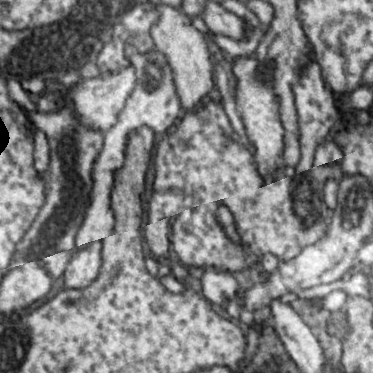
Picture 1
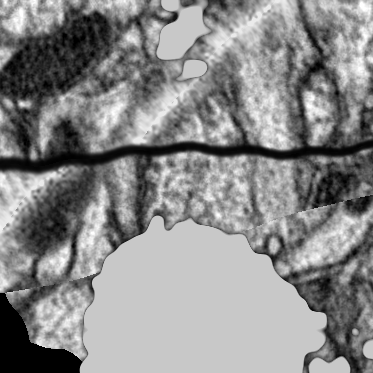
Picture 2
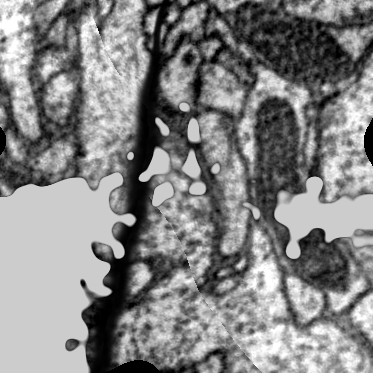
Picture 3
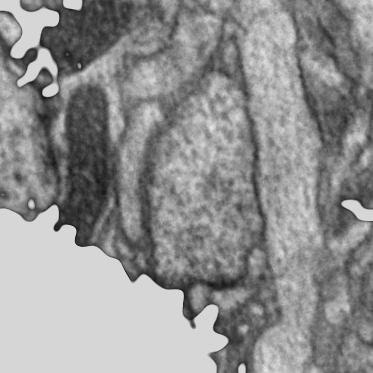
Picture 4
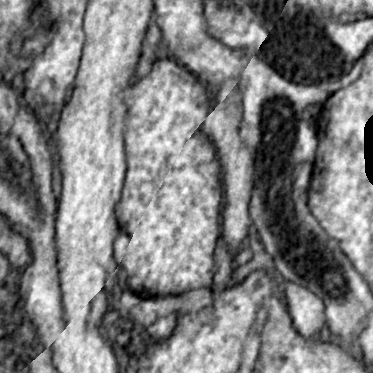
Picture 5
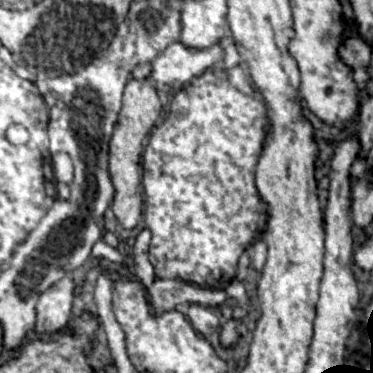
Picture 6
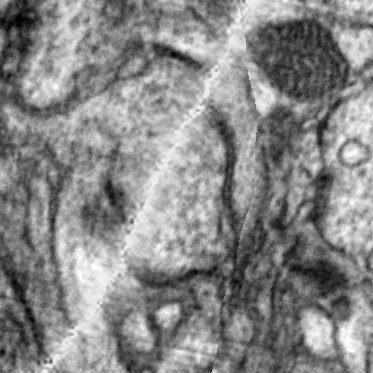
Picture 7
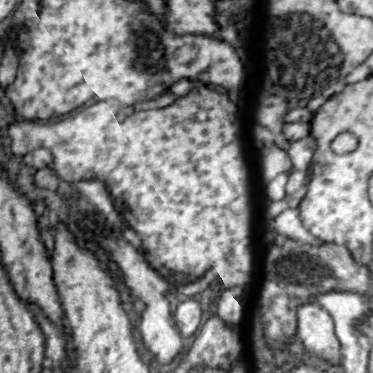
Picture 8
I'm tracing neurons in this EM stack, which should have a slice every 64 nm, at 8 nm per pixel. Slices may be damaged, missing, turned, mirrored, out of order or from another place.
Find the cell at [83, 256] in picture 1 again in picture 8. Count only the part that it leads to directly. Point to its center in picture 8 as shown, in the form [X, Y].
[315, 325]

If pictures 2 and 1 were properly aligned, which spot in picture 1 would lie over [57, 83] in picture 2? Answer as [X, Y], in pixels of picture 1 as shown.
[63, 66]

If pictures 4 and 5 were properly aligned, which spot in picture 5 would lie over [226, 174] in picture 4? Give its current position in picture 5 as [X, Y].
[153, 164]

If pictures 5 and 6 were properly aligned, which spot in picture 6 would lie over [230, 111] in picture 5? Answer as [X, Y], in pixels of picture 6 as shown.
[135, 101]

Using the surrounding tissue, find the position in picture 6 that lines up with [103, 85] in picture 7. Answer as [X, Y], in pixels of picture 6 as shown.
[274, 105]

